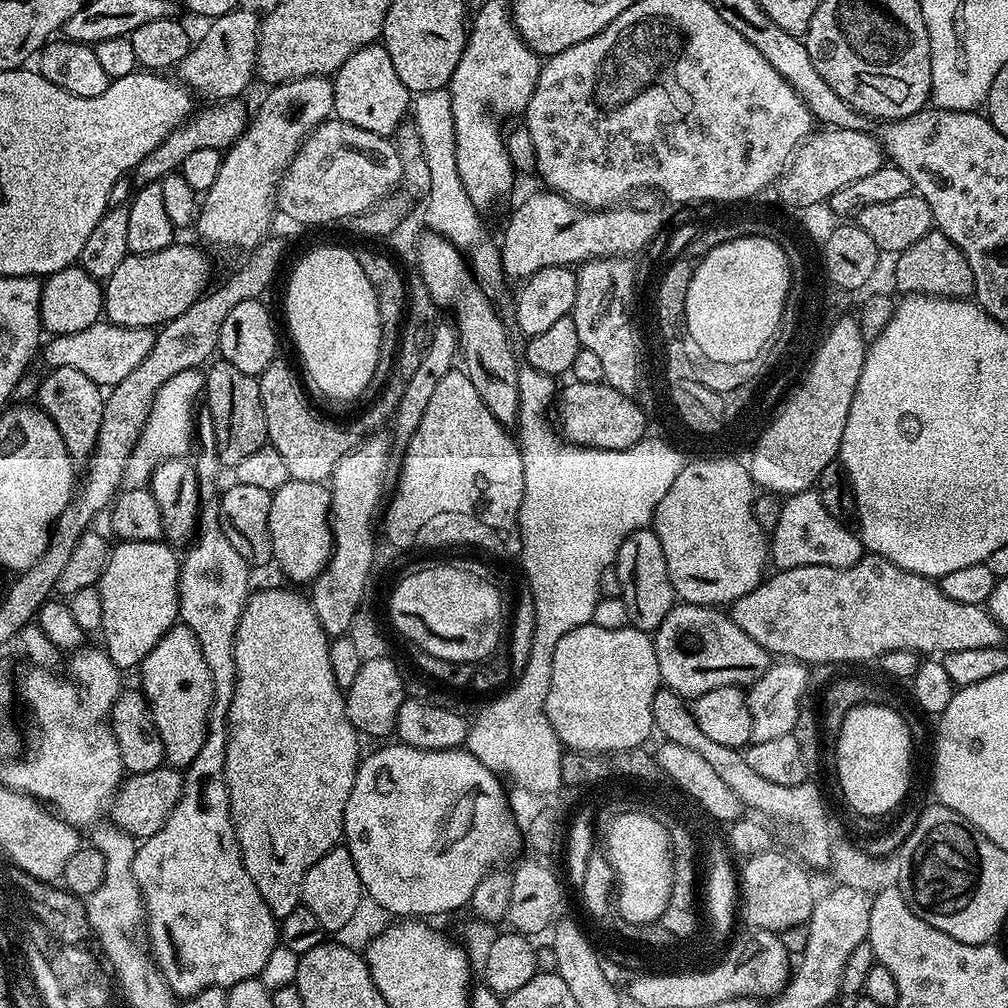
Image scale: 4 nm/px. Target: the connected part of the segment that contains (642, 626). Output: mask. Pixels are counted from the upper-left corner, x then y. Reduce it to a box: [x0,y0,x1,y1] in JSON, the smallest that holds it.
[614,527,678,633]

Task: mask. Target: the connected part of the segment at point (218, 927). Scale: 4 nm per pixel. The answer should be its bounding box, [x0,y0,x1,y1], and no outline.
[134,414,278,998]

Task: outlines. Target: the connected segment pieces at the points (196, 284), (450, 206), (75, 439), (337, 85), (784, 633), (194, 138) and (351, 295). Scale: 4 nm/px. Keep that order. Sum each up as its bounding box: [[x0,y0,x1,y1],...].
[[103,242,212,329],[414,88,500,269],[35,366,105,466],[334,42,410,137],[730,554,1006,666],[134,98,250,185],[284,248,380,400]]

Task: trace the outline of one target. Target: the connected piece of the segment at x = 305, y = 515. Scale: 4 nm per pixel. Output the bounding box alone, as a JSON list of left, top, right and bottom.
[270,479,332,585]

